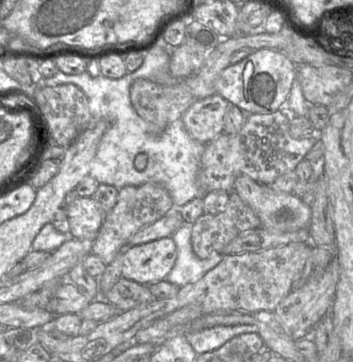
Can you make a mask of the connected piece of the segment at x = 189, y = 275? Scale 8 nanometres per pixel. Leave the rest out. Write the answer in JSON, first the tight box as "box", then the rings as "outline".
{"box":[165,222,224,286],"outline":[[[185,222],[171,236],[176,245],[176,262],[165,280],[179,286],[185,286],[200,280],[208,271],[221,262],[224,255],[213,252],[208,258],[200,259],[192,248],[192,225]]]}

